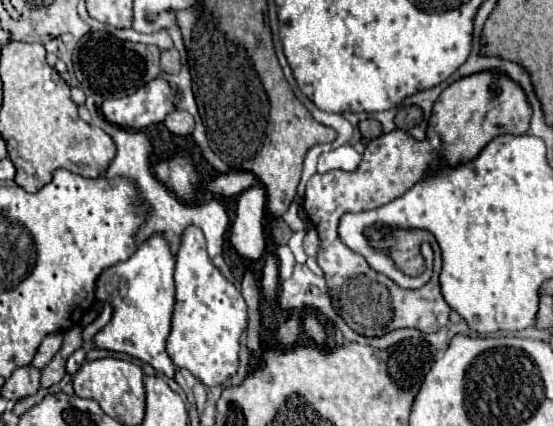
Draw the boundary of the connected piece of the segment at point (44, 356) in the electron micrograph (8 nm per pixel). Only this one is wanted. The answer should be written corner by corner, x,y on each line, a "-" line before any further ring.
60,333
48,335
48,337
42,341
42,345
38,347
38,351
36,351
34,359
32,359
32,365
38,367
38,369
46,367
46,365
50,363
50,359
56,355
56,351
60,349
60,345
62,345
62,335
60,335

